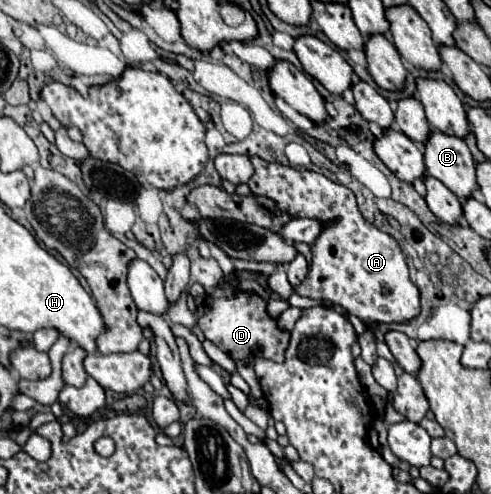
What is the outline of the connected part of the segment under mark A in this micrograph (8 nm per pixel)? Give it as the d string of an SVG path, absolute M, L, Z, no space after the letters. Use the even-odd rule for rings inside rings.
M255 155L249 159L255 173L251 175L247 185L255 195L271 197L279 205L279 209L283 209L291 217L321 219L329 225L311 246L313 259L309 273L304 281L294 288L297 294L333 301L365 323L409 321L419 313L419 289L409 279L403 251L391 235L379 231L363 219L355 195L347 187L333 183L325 175L309 169L269 163ZM331 219L339 221L331 223Z

